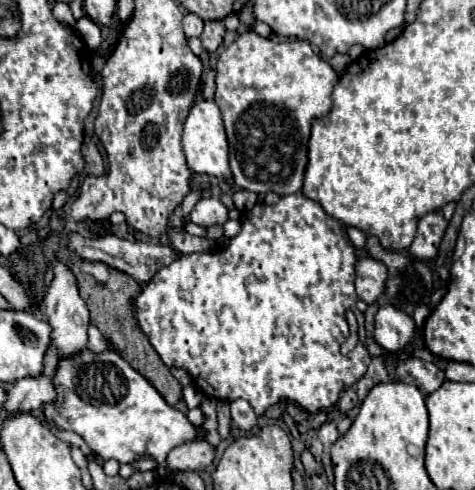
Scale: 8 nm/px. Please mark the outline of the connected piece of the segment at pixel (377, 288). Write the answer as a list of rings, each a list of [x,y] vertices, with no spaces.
[[[360,258],[356,264],[356,294],[366,304],[376,302],[384,294],[384,282],[388,278],[388,270],[384,270],[382,262],[374,258]]]

